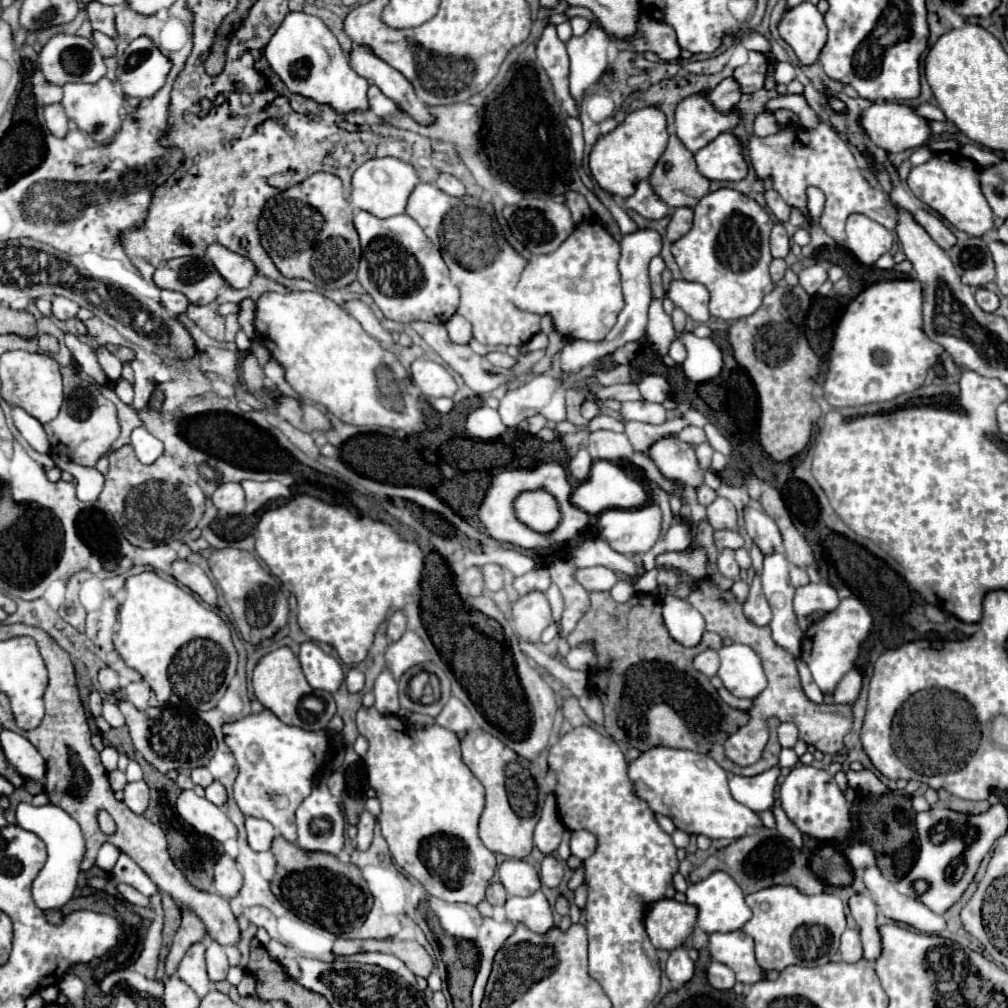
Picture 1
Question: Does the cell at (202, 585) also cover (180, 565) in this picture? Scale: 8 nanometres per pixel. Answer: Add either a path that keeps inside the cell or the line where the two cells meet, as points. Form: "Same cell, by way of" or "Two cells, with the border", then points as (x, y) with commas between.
Same cell, by way of (191, 573)

